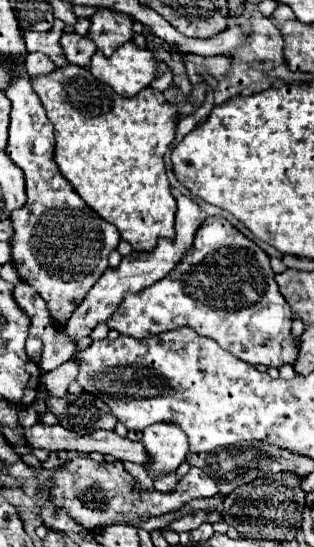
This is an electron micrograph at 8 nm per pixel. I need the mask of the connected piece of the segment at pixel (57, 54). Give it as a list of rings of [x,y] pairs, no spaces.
[[[55,19],[55,24],[46,32],[26,31],[25,43],[27,43],[27,49],[29,53],[33,51],[39,51],[39,53],[45,53],[49,55],[57,67],[61,65],[67,65],[67,57],[63,57],[63,49],[59,43],[59,39],[64,32],[65,23],[59,19]]]

